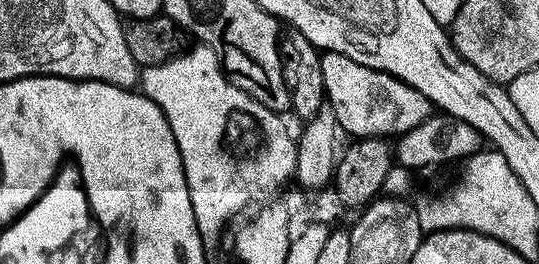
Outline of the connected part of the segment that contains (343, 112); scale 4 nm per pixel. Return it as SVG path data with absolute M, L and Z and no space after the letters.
M333 51L321 54L325 98L335 115L337 126L353 138L385 138L408 134L423 120L431 116L428 98L401 79L385 71L351 61L350 57Z

